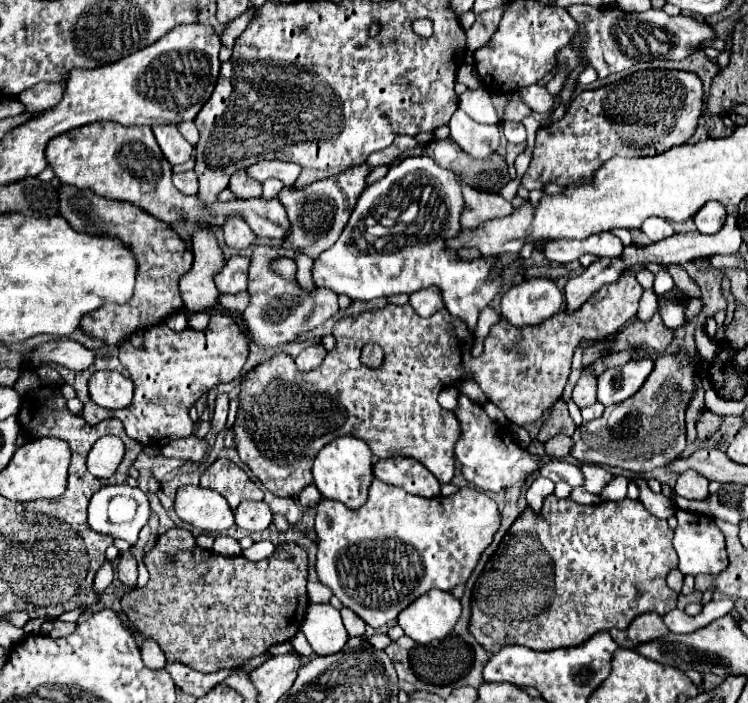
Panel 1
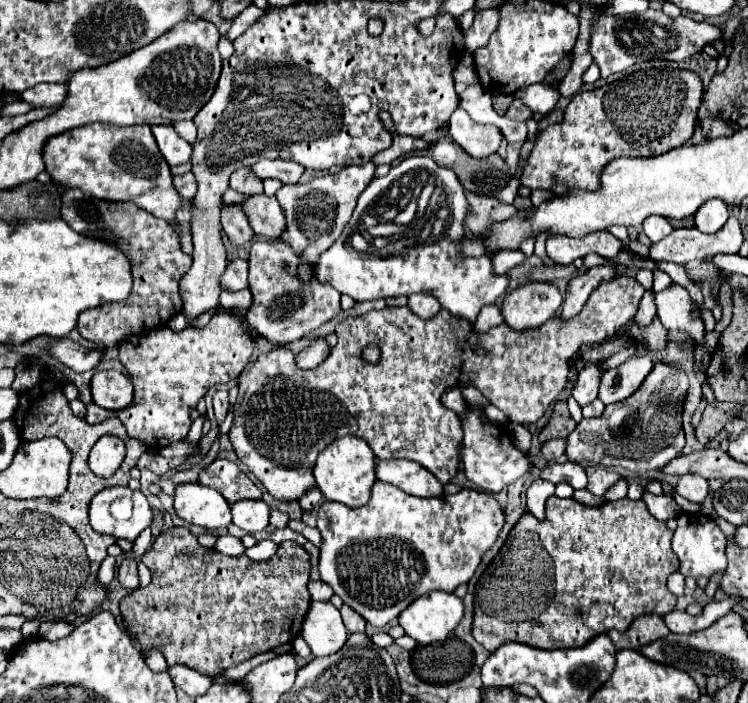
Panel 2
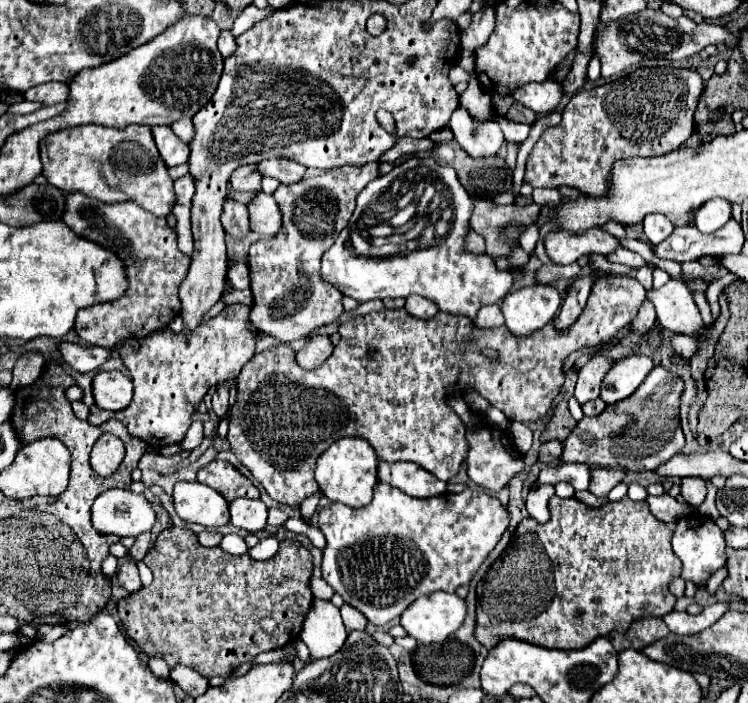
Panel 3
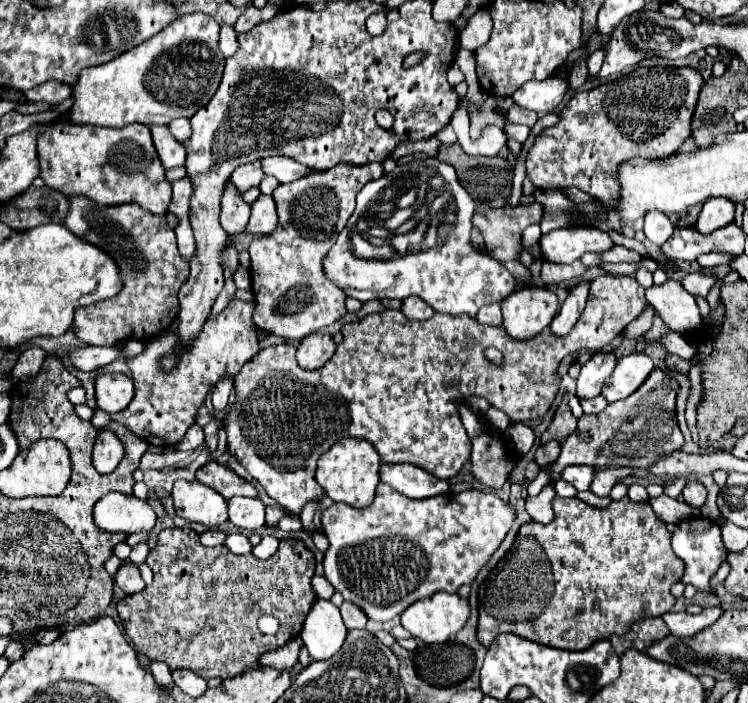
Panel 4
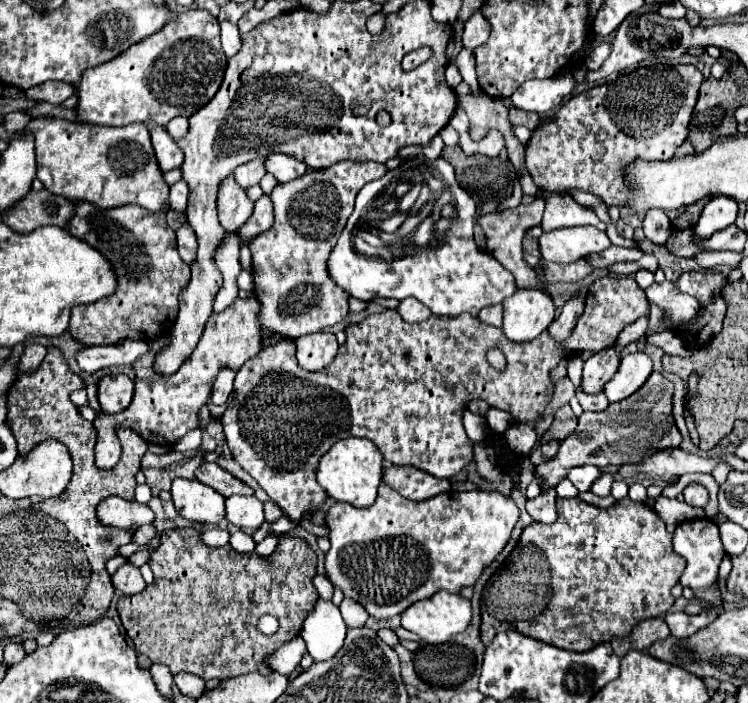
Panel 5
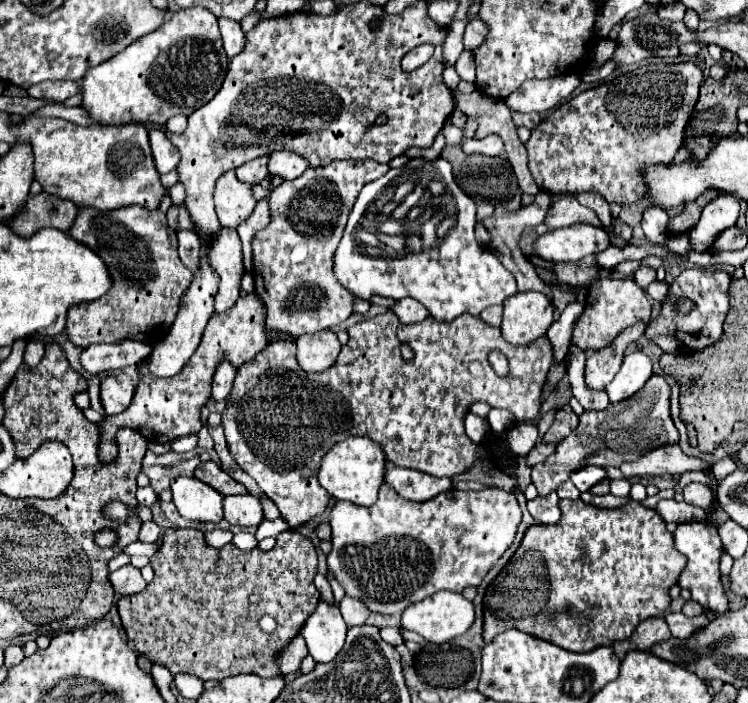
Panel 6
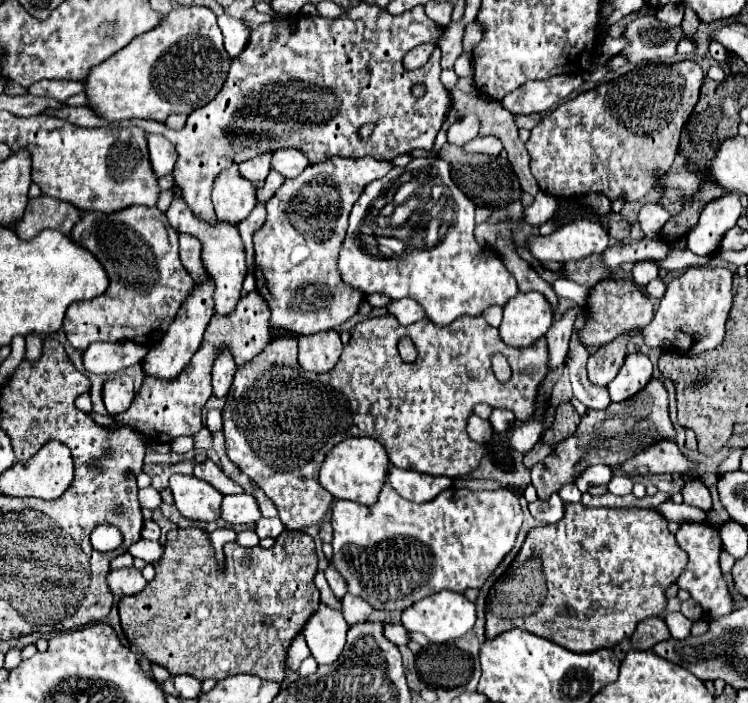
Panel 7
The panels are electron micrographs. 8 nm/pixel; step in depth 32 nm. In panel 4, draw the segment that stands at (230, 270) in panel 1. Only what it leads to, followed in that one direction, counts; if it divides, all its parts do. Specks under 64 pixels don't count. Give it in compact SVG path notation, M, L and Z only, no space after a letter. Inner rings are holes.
M238 266L238 268L236 268L232 280L234 280L236 288L244 288L244 290L250 288L250 272L248 272L244 266Z

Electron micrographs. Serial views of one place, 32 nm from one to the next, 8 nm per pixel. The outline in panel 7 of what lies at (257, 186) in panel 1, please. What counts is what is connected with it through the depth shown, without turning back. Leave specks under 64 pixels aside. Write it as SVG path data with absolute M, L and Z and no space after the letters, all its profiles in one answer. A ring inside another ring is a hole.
M272 152L262 154L262 156L256 156L254 160L242 162L242 164L238 166L240 176L244 176L246 180L250 180L252 184L266 180L266 176L268 176L268 172L270 172L270 158L272 158Z

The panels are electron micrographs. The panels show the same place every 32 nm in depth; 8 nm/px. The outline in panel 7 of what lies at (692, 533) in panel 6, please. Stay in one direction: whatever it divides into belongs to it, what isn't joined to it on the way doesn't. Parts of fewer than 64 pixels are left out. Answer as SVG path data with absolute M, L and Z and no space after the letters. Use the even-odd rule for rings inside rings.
M688 522L688 524L680 524L678 532L676 532L676 542L678 546L688 554L688 564L684 568L684 572L678 578L678 586L688 590L690 596L704 608L704 614L708 618L720 618L732 612L732 598L730 598L730 590L722 578L720 572L720 550L722 550L722 540L718 536L718 532L710 526L710 524L696 524L696 522Z

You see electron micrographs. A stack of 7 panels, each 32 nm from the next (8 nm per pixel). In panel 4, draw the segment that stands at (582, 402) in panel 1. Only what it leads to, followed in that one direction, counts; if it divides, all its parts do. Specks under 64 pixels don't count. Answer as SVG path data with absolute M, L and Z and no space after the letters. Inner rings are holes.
M604 352L594 354L582 366L582 370L580 370L578 386L576 386L576 396L580 400L598 396L600 390L602 390L602 386L604 386L604 380L610 376L610 372L612 372L614 366L616 366L616 358L612 354L604 354Z

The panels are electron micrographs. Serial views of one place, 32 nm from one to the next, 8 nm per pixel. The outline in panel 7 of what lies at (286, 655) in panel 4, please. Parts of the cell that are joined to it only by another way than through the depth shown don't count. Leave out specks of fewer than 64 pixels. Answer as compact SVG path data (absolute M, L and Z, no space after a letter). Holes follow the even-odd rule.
M298 634L292 640L292 644L290 644L288 652L286 652L286 664L284 664L284 668L288 668L288 672L296 672L296 668L300 668L300 662L304 658L308 658L308 656L310 656L310 650L306 646L306 640L304 640L302 634Z

